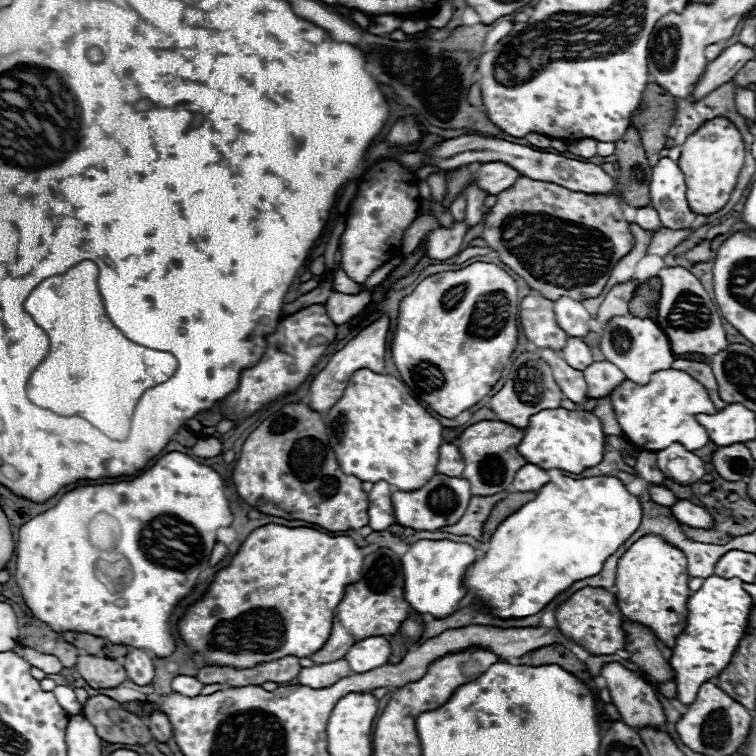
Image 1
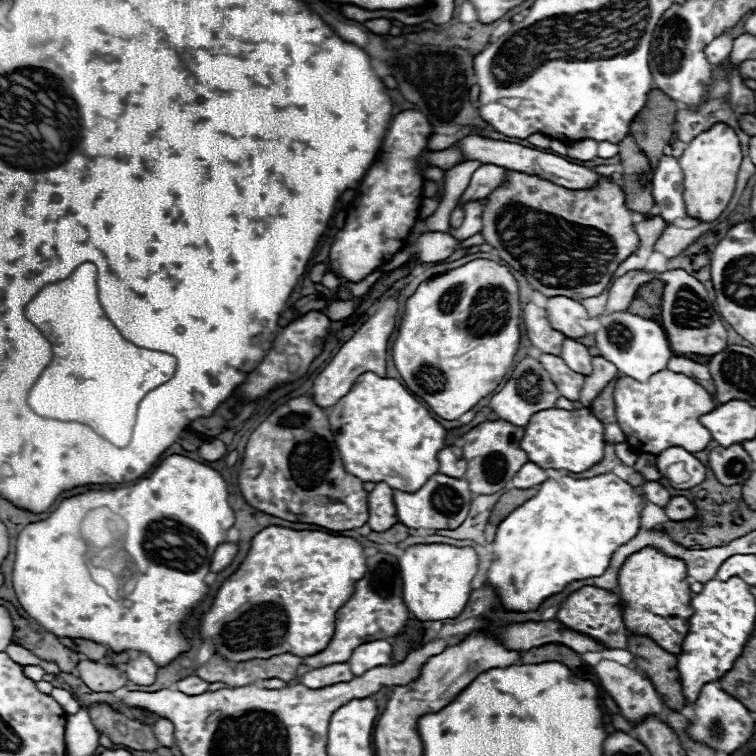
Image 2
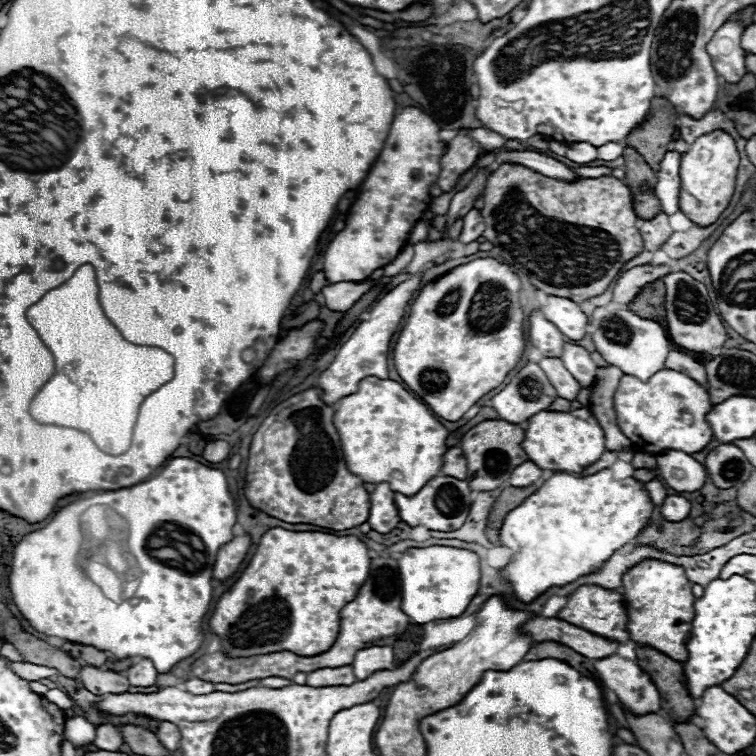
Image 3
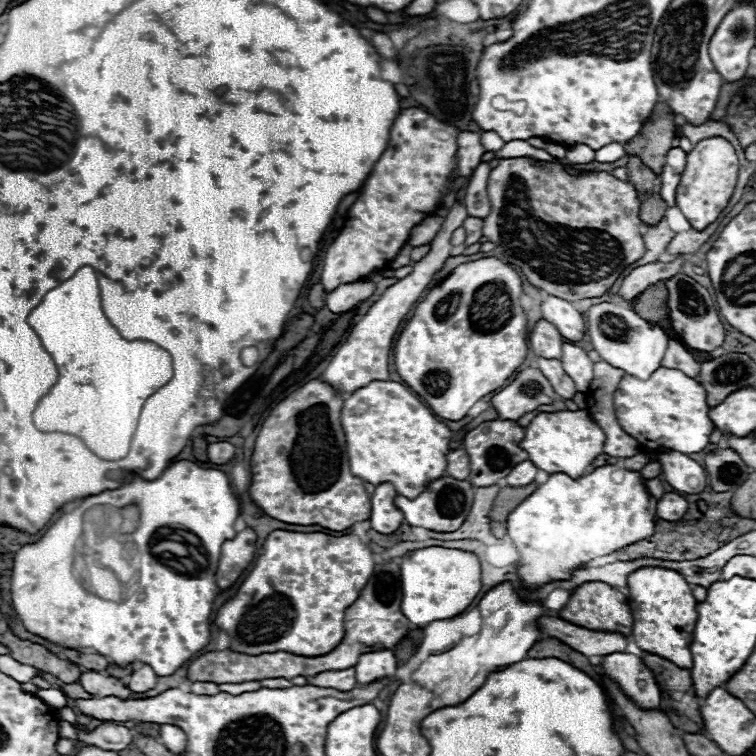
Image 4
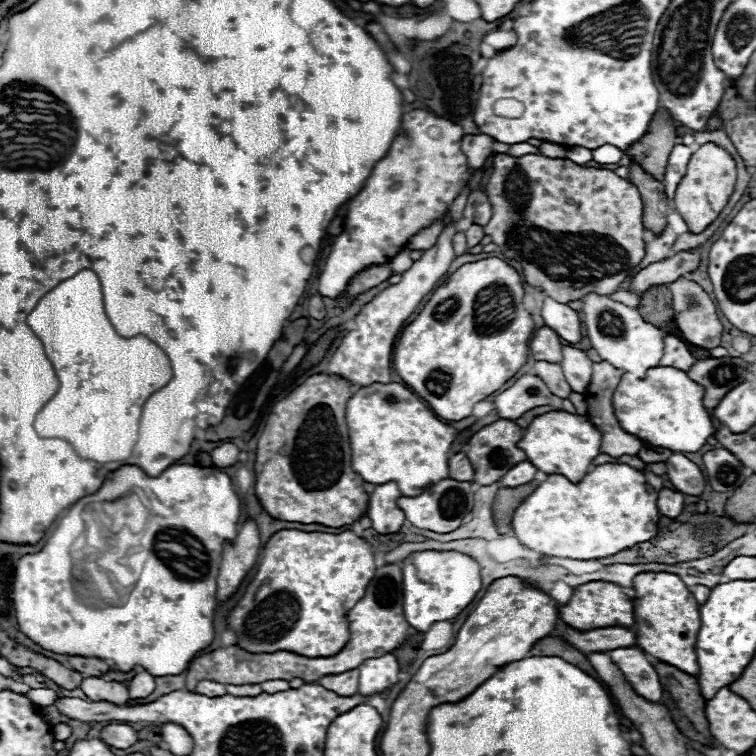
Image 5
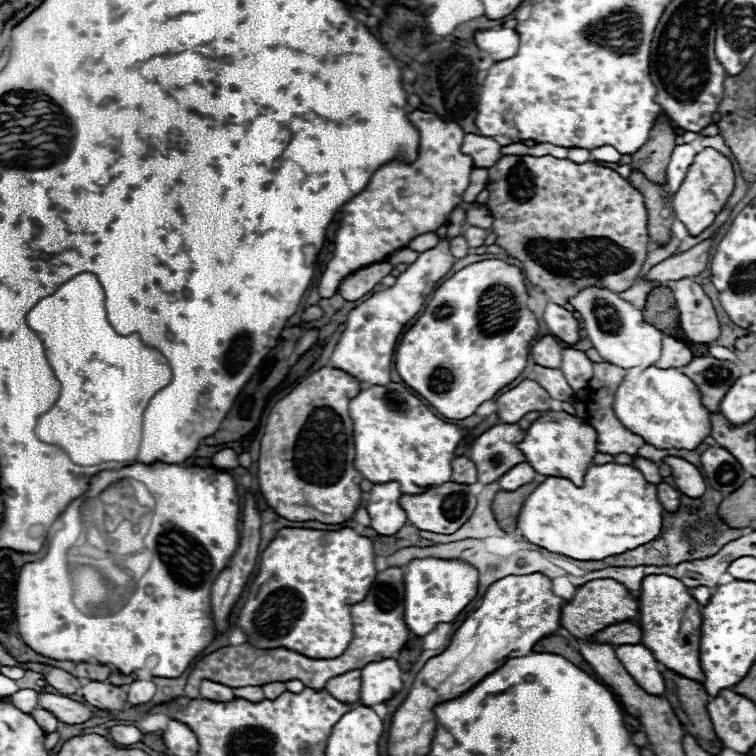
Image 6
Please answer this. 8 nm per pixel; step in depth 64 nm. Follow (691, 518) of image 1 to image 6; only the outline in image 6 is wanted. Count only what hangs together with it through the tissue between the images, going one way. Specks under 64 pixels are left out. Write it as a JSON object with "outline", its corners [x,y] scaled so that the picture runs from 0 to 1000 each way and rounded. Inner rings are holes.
{"outline":[[[876,638],[868,643],[870,646],[870,659],[873,659],[873,667],[878,669],[878,677],[894,677],[897,669],[899,669],[899,651],[892,648],[886,640]]]}

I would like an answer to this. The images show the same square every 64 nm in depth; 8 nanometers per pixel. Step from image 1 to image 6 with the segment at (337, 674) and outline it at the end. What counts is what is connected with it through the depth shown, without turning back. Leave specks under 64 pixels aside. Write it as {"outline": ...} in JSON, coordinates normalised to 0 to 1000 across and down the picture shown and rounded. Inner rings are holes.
{"outline":[[[463,886],[458,892],[442,894],[431,902],[431,913],[450,929],[474,929],[476,923],[476,886]]]}

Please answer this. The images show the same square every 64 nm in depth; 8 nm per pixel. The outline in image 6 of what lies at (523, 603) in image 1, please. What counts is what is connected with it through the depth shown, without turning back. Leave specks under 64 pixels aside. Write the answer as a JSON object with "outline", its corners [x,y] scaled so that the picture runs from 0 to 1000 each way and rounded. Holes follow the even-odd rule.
{"outline":[[[796,614],[778,619],[772,643],[759,643],[749,632],[725,630],[690,667],[683,696],[698,717],[725,730],[754,735],[759,741],[799,741],[868,712],[876,698],[876,669],[868,656],[868,643],[854,638],[844,619],[831,614]]]}

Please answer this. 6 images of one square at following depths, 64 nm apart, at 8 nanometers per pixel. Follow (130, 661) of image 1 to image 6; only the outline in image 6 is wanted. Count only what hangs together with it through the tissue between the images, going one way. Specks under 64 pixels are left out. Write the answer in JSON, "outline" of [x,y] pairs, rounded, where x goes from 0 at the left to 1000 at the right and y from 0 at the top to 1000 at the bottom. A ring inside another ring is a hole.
{"outline":[[[180,899],[180,902],[169,905],[167,915],[169,915],[169,929],[172,931],[190,931],[204,921],[206,907],[198,899]]]}

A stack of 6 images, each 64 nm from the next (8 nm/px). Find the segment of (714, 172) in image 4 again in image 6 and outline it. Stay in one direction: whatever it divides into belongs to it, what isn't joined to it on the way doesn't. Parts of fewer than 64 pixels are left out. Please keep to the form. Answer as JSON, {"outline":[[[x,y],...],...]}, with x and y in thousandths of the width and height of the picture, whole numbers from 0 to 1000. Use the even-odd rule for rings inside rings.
{"outline":[[[931,196],[929,201],[921,204],[902,246],[889,259],[892,283],[910,302],[910,307],[915,312],[923,312],[929,304],[934,304],[944,294],[947,283],[958,275],[960,265],[966,262],[966,257],[971,251],[971,235],[974,235],[974,230],[971,230],[968,214],[960,206],[955,206],[950,198]]]}

